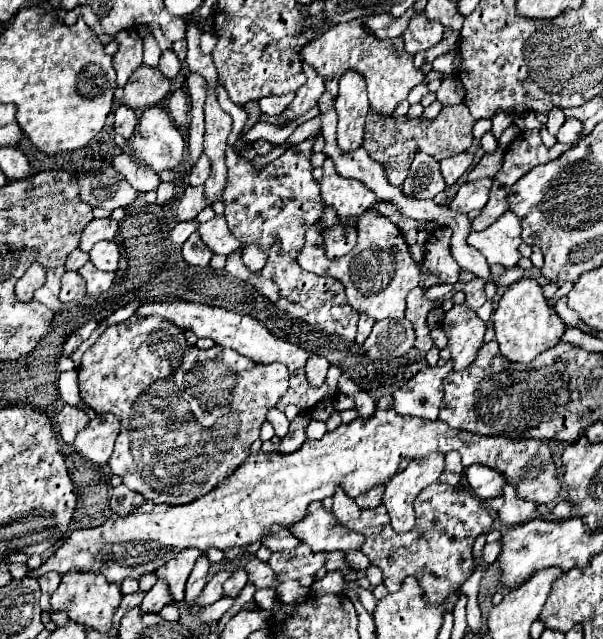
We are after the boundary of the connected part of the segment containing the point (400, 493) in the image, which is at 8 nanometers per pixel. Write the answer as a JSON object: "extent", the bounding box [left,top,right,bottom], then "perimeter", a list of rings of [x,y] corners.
{"extent":[382,452,444,532],"perimeter":[[[432,452],[426,458],[412,460],[406,470],[398,472],[388,484],[382,494],[382,504],[386,506],[392,528],[396,532],[406,532],[414,526],[414,508],[412,502],[422,488],[436,482],[438,476],[444,472],[444,456]]]}

